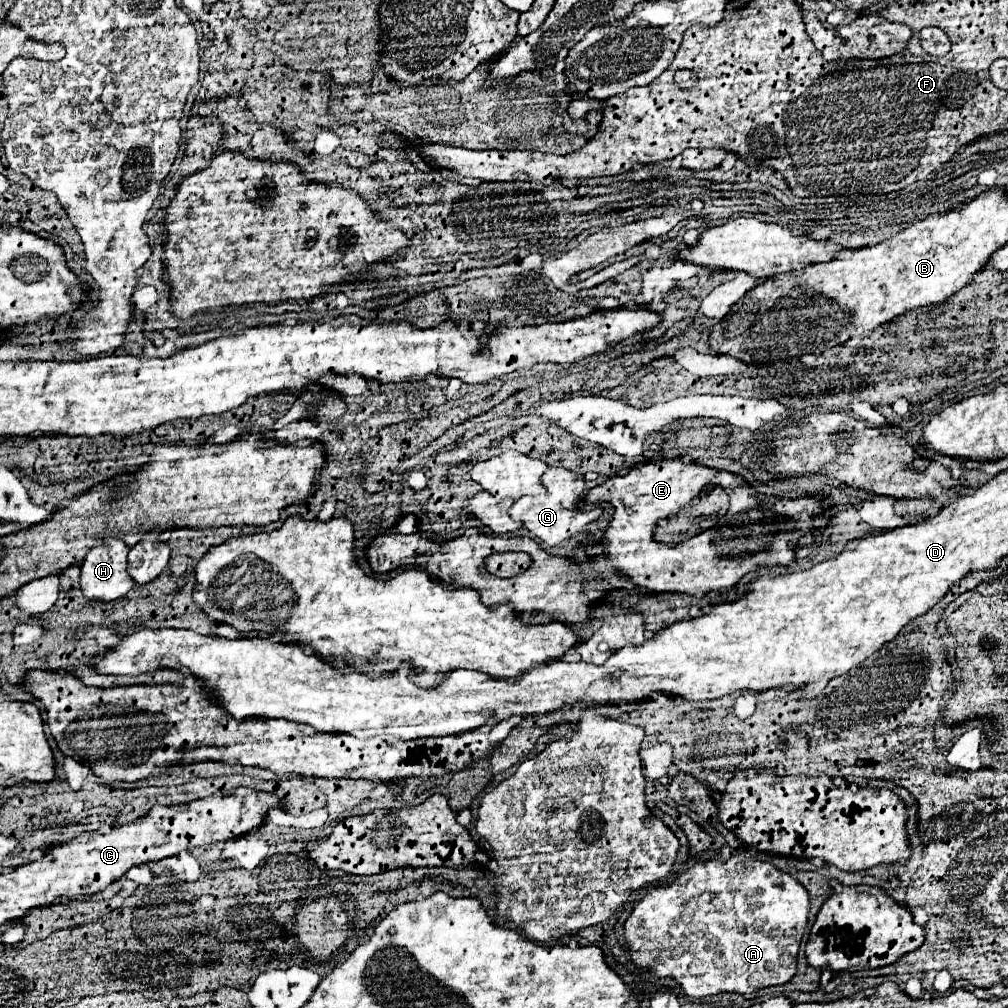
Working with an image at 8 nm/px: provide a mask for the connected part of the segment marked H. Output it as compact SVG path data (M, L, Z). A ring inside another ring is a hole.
M107 537L83 559L81 565L81 589L87 599L113 601L125 597L133 587L133 579L127 575L129 547L117 539Z

